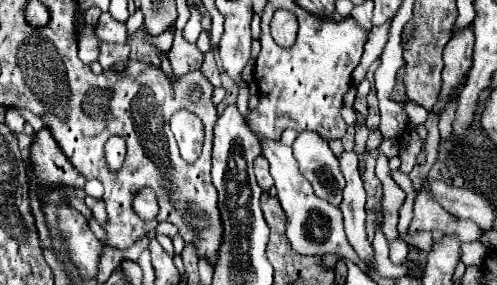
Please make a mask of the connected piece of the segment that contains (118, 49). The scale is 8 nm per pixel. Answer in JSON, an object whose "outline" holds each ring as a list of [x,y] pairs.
{"outline":[[[100,42],[98,62],[100,62],[100,66],[104,70],[108,70],[118,60],[128,60],[128,54],[130,54],[130,46],[128,44],[104,44],[104,42]]]}

